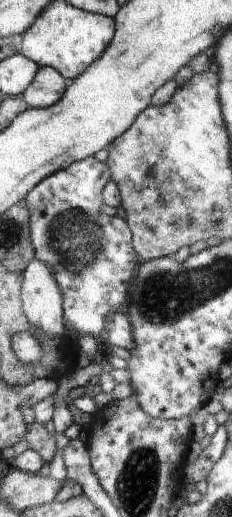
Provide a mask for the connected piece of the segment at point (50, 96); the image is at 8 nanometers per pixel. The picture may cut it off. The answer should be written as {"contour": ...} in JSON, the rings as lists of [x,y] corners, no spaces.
{"contour":[[[41,67],[21,97],[29,107],[46,108],[61,100],[68,83],[54,67]]]}

